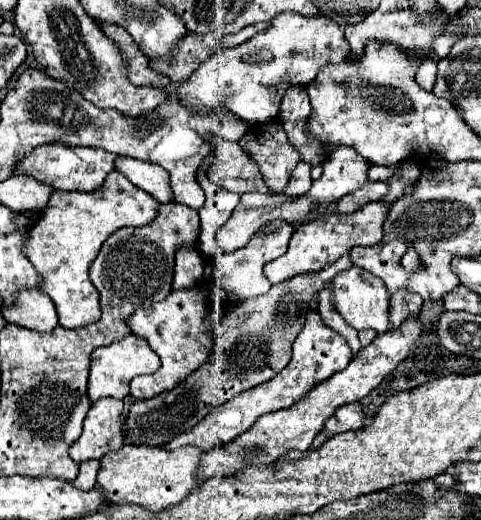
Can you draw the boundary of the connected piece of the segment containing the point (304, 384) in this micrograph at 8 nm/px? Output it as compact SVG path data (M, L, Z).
M309 311L305 327L293 343L293 357L291 357L289 365L279 375L275 375L275 379L271 379L267 383L261 383L259 387L247 389L243 395L237 395L235 399L223 403L219 409L211 411L191 431L185 431L185 433L177 435L167 447L169 449L179 449L179 447L185 447L185 445L195 445L195 447L201 447L201 451L211 451L215 447L221 447L221 445L233 441L237 435L245 433L261 415L295 405L317 383L329 379L337 371L343 371L349 365L351 359L353 359L353 353L347 347L347 341L339 333L335 333L333 329L323 325L317 311Z

